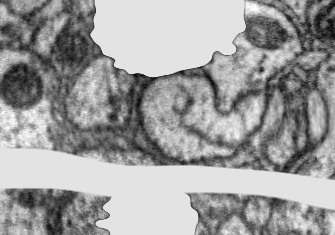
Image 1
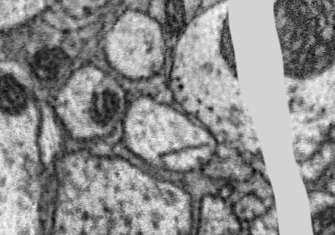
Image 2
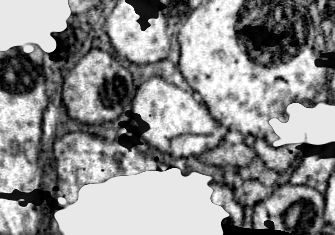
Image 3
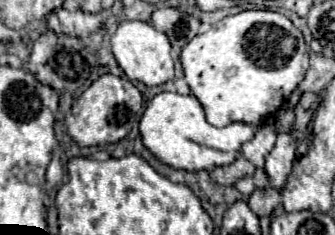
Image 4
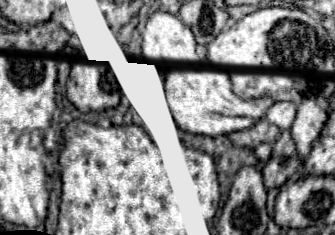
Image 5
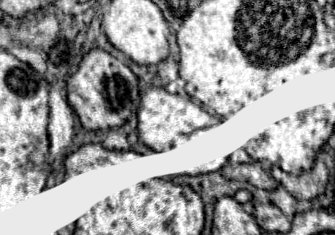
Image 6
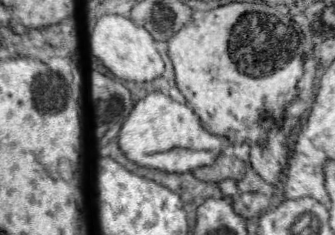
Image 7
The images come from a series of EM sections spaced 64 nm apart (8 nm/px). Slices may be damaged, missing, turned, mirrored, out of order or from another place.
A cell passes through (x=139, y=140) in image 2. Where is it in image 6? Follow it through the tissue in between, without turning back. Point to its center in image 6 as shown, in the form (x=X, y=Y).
(x=172, y=122)

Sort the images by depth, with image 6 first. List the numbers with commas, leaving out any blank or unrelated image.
6, 2, 3, 7, 5, 4, 1

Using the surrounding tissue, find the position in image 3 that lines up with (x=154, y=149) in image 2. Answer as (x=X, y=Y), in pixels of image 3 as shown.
(x=161, y=132)

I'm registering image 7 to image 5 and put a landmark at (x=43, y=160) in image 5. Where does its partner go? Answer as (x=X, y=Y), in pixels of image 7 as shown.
(x=73, y=196)

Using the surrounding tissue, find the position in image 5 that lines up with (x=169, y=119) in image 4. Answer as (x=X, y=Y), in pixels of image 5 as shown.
(x=193, y=85)

